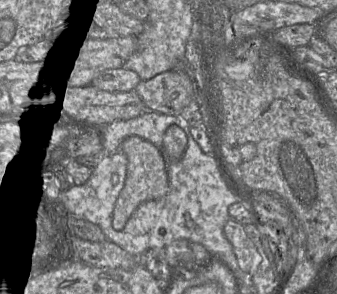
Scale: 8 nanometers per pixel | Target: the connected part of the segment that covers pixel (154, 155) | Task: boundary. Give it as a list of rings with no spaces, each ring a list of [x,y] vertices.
[[[131,136],[123,141],[122,150],[127,157],[127,171],[124,186],[116,200],[112,214],[112,227],[117,231],[124,228],[140,204],[161,199],[168,192],[166,162],[158,148],[140,137]]]

